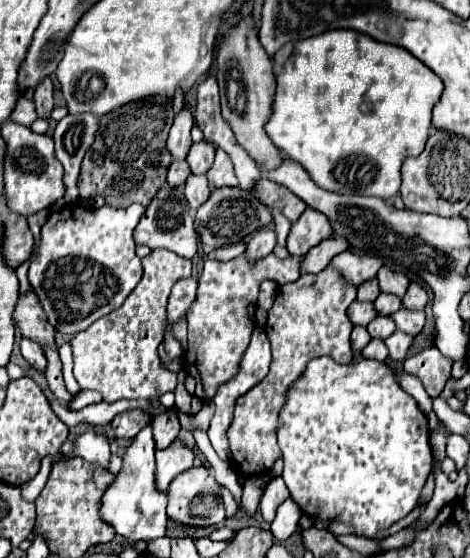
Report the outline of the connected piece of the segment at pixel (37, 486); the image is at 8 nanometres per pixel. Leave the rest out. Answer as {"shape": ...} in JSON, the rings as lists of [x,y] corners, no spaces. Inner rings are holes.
{"shape":[[[57,454],[56,456],[48,455],[42,459],[42,468],[40,468],[40,472],[36,474],[36,478],[30,480],[28,484],[22,484],[22,486],[20,486],[20,490],[22,490],[22,498],[24,498],[26,502],[32,502],[32,504],[36,502],[36,498],[40,496],[40,492],[42,492],[46,480],[48,480],[48,472],[50,472],[52,462],[61,460],[63,457],[63,454]]]}

